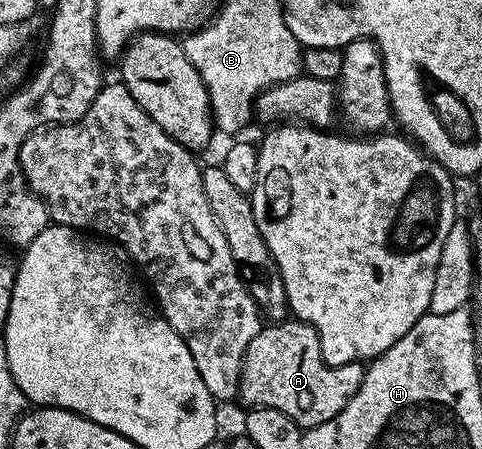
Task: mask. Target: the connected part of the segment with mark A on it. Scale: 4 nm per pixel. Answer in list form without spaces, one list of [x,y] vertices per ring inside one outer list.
[[[294,318],[271,322],[260,327],[245,350],[238,399],[244,400],[248,409],[276,408],[281,414],[289,414],[300,428],[315,428],[321,422],[329,422],[347,402],[346,391],[327,392],[334,376],[337,376],[336,369],[323,360],[319,336],[313,326]]]

